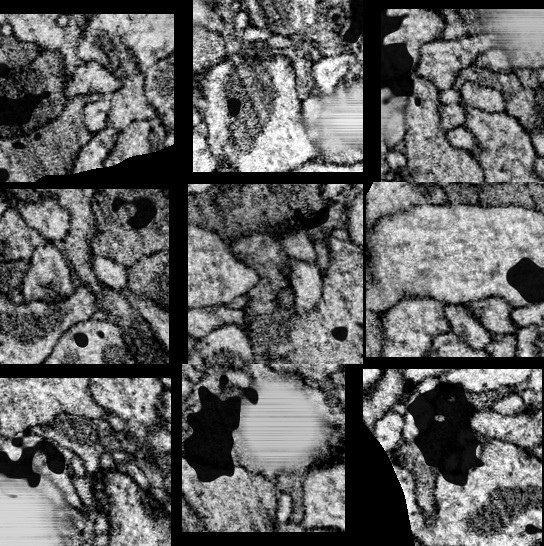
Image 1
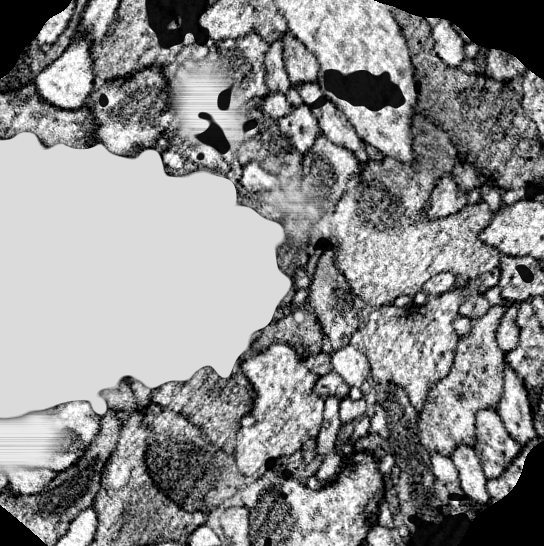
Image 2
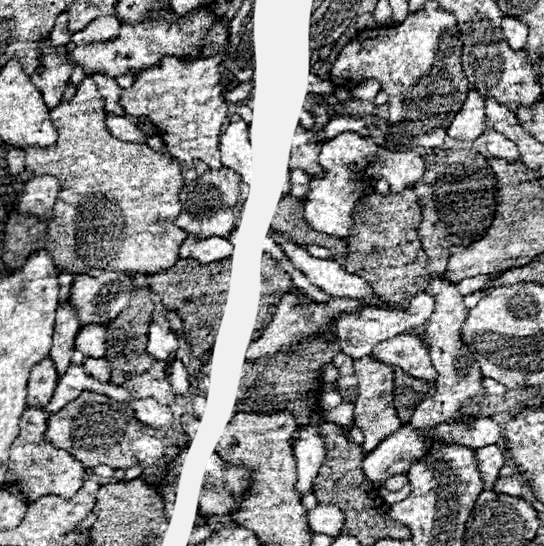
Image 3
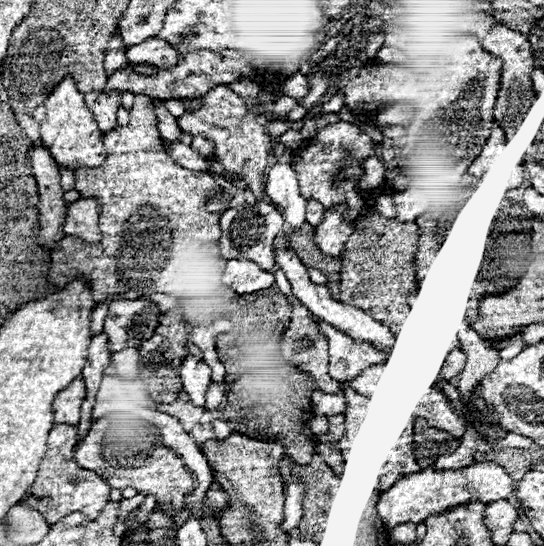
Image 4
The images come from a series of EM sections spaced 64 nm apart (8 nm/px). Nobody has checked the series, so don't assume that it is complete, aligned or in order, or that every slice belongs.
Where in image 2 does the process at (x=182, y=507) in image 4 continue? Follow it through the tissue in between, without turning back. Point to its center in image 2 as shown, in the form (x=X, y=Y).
(x=232, y=71)

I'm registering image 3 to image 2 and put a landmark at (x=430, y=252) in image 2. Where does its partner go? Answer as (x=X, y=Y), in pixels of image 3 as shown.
(x=98, y=160)

